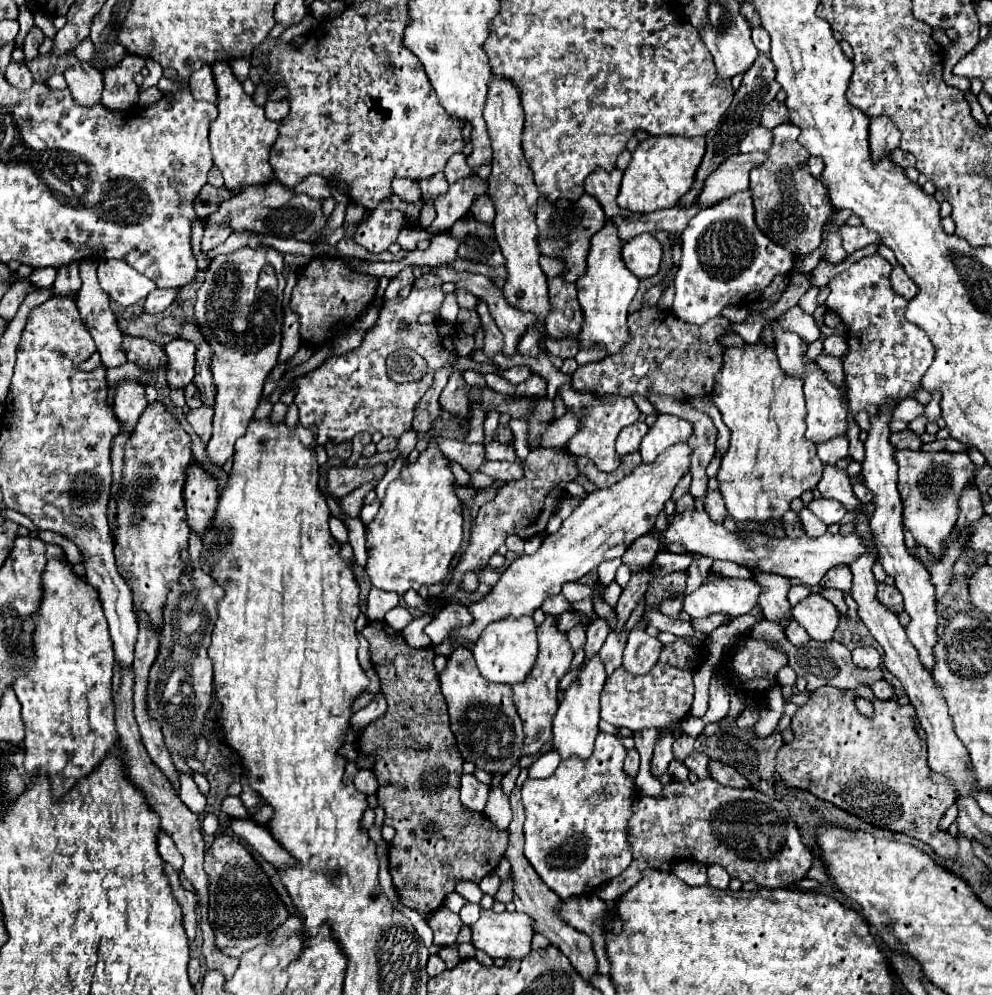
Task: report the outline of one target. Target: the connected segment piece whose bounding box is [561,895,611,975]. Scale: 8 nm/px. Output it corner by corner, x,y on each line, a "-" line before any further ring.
581,895
563,901
561,905
561,917
575,929
587,933
593,939
593,949
599,959
599,973
611,975
611,963
607,959
605,951
605,933
603,933
603,921
607,919
609,909
607,903
601,901
597,895

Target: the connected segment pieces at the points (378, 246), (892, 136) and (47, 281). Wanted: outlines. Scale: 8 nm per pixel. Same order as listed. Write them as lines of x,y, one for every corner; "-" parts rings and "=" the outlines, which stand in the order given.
393,195
381,201
381,205
371,211
371,217
365,223
357,225
353,241
363,245
369,253
383,253
389,249
391,243
397,241
401,227
417,225
419,209
421,201
411,205
=
875,117
869,125
869,145
873,159
877,161
883,155
891,155
895,147
899,147
901,133
897,131
897,125
889,117
=
39,267
39,269
35,269
31,273
29,279
41,289
49,289
53,285
53,281
55,281
55,275
57,275
55,267

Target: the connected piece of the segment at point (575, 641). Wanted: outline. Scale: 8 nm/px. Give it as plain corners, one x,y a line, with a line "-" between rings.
573,627
571,631
567,631
567,639
573,647
573,651
579,651
583,645
585,645
585,629
583,627

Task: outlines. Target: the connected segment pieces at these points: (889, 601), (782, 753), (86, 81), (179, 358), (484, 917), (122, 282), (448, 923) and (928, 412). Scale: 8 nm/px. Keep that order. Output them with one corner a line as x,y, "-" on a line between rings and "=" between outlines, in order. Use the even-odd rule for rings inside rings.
877,583
877,599
887,605
889,609
893,609
895,613
899,613
903,609
903,597
899,593
899,589
895,585
887,585
887,583
=
829,685
815,689
811,701
799,709
793,717
793,743
787,743
777,753
777,771
781,779
797,789
807,789
819,799
831,801
833,805
861,817
863,821
907,833
923,843
931,845
937,855
941,857
955,857
957,855
957,839
949,831
939,831
939,821
945,811
957,799
951,785
935,785
927,777
927,757
925,757
925,741
919,739
915,729
915,709
911,705
899,707
893,699
877,699
869,687
855,689
853,693
845,693
841,689
833,689
-
855,697
869,699
875,707
873,717
865,717
857,711
=
75,63
65,71
65,79
77,105
93,107
101,101
103,75
89,63
=
173,339
165,343
165,353
169,357
167,383
171,389
185,389
195,377
195,345
185,339
=
481,909
479,921
471,925
471,943
493,959
523,959
531,953
531,941
535,935
533,923
533,917
525,913
495,913
491,909
=
121,259
101,261
97,275
101,289
124,307
145,299
151,291
157,289
155,281
137,273
131,265
127,265
=
441,907
431,913
429,927
435,933
435,945
453,945
461,929
461,919
457,913
451,913
447,907
=
940,398
933,399
929,404
925,405
925,411
923,411
923,415
925,415
925,419
927,419
929,423
937,421
937,419
941,417

